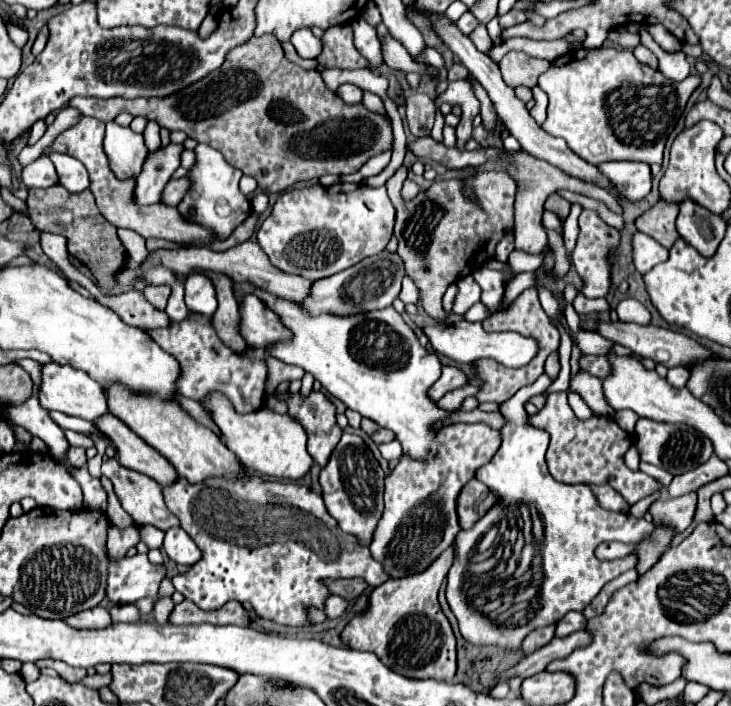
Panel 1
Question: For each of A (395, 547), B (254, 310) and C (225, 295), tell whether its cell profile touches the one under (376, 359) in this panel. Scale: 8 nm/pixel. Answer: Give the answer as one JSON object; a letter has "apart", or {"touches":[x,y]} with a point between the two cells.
{"A":{"touches":[429,451]},"B":{"touches":[272,311]},"C":{"touches":[234,294]}}

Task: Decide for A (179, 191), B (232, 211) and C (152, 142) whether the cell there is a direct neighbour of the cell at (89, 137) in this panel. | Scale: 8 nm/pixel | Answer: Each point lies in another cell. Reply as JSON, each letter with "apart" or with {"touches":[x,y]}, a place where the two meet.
{"A":{"touches":[168,204]},"B":{"touches":[197,223]},"C":"apart"}

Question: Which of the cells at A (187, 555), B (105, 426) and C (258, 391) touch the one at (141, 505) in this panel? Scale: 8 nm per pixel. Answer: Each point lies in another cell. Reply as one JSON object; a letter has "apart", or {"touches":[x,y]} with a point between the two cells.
{"A":{"touches":[171,527]},"B":{"touches":[139,472]},"C":"apart"}

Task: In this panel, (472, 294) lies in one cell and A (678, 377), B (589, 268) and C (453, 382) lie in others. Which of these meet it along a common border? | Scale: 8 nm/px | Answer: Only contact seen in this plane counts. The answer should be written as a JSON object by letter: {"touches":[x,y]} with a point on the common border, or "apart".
{"A":"apart","B":"apart","C":"apart"}

